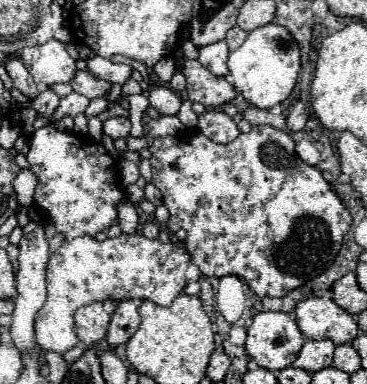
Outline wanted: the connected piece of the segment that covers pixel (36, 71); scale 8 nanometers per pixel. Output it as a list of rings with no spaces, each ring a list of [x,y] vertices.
[[[50,39],[44,45],[26,47],[20,53],[20,61],[26,65],[34,81],[42,87],[54,83],[68,83],[76,73],[76,63],[68,55],[64,43]]]

